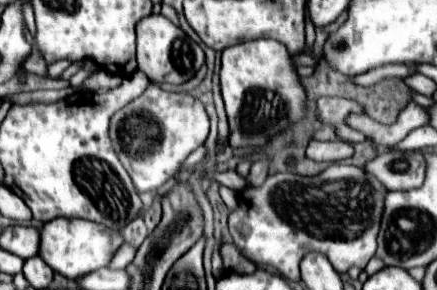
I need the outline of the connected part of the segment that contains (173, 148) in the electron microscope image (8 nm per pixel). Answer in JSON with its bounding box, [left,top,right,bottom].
[109,82,209,192]

